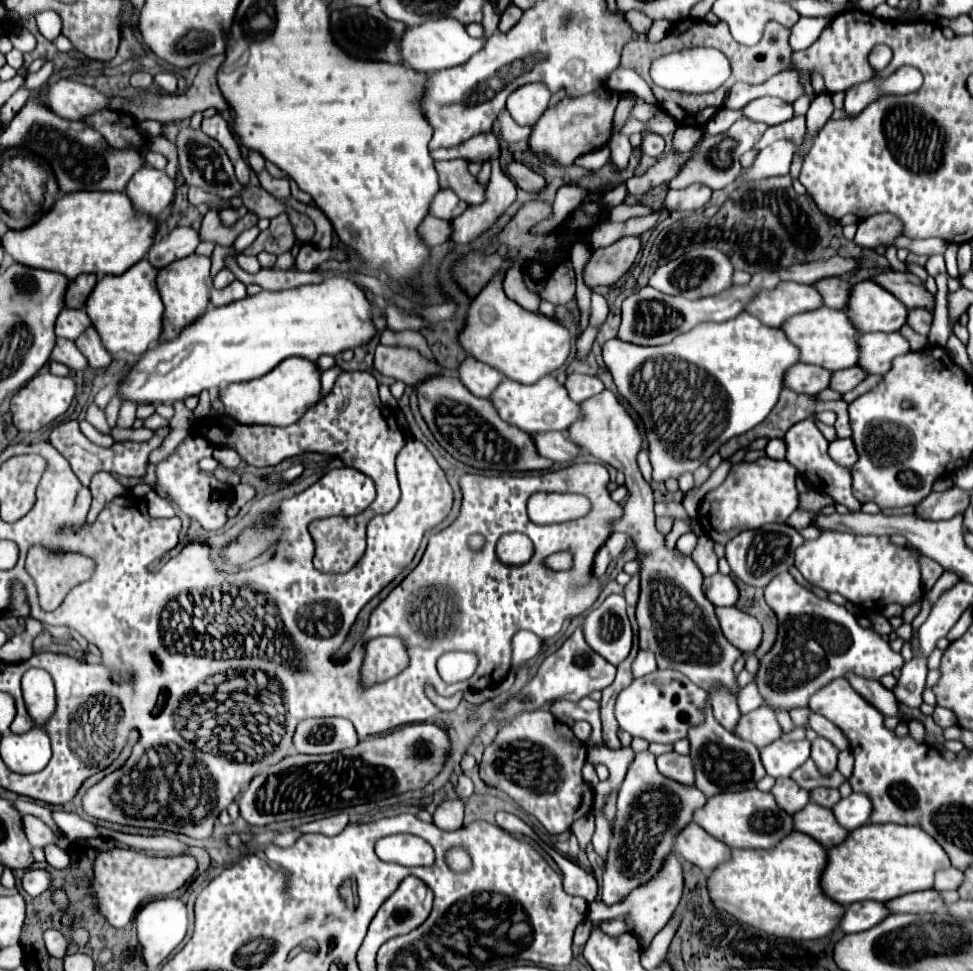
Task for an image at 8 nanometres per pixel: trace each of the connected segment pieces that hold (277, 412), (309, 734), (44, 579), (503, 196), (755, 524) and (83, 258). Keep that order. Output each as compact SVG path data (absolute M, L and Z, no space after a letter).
M288 358L280 362L272 372L250 382L238 382L218 392L224 412L240 424L272 424L290 426L298 422L310 406L320 400L320 372L314 362L304 358Z
M306 718L294 732L294 748L302 754L340 752L356 744L356 730L346 718Z
M34 546L26 560L26 572L32 576L40 608L46 612L54 610L74 584L90 578L90 570L94 566L90 566L88 558L80 558L78 554L52 556L50 550L40 546Z
M496 158L492 162L492 178L486 194L488 196L482 206L470 206L462 216L452 220L452 240L456 244L470 244L472 240L480 238L516 200L514 182L500 170Z
M764 456L756 462L740 462L732 466L728 478L704 496L698 520L702 520L702 528L714 542L726 544L748 528L754 530L768 522L784 522L798 508L798 496L796 468L786 460L772 460Z
M70 192L64 194L62 198L56 200L50 212L46 212L34 226L26 230L10 230L2 236L2 246L4 250L20 264L32 266L32 268L42 268L50 272L64 274L66 278L74 280L80 274L96 274L96 276L106 276L106 274L124 274L128 268L132 268L136 262L146 258L148 250L154 246L160 234L160 224L158 218L150 214L138 212L126 192Z

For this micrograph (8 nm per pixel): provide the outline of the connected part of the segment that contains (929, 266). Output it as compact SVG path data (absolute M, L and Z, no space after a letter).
M934 255L928 258L925 264L927 273L933 277L946 272L946 265L943 255Z

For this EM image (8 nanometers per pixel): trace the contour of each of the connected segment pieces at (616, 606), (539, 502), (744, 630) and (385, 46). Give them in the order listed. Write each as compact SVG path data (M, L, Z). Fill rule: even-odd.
M612 594L598 608L588 612L584 620L584 636L590 648L610 664L618 666L626 660L634 636L622 596Z
M538 492L528 500L528 516L534 524L556 524L576 520L590 512L590 500L580 494Z
M718 608L718 620L726 638L742 652L754 650L762 642L762 624L758 618L732 608Z
M346 6L340 10L330 12L330 34L334 42L348 54L360 60L370 62L390 62L390 64L404 64L400 54L400 42L408 26L404 22L388 18L380 6Z

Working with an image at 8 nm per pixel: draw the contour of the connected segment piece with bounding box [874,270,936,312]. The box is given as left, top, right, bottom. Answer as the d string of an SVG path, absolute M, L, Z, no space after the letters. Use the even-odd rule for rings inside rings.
M884 272L874 276L876 282L882 282L882 286L886 286L886 290L898 294L898 298L902 298L902 302L906 302L906 306L910 306L910 310L914 308L922 308L928 312L934 312L936 308L936 298L932 292L928 292L926 284L912 272Z

